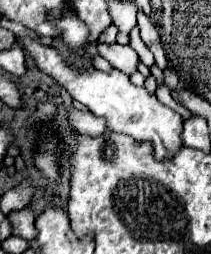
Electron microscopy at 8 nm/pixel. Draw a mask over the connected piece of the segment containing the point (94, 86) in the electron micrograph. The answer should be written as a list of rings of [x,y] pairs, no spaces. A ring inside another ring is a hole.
[[[16,35],[16,43],[30,55],[30,59],[36,63],[36,67],[44,75],[52,77],[60,87],[64,87],[72,95],[72,99],[80,101],[96,117],[104,117],[108,131],[130,135],[136,141],[152,141],[154,153],[160,159],[172,157],[172,153],[176,153],[176,149],[182,147],[182,143],[180,143],[182,117],[174,109],[160,103],[156,99],[156,95],[150,95],[144,87],[132,85],[128,75],[124,75],[122,71],[112,69],[110,73],[106,73],[106,71],[100,71],[94,67],[76,69],[76,67],[68,65],[54,47],[48,47],[32,37]]]

